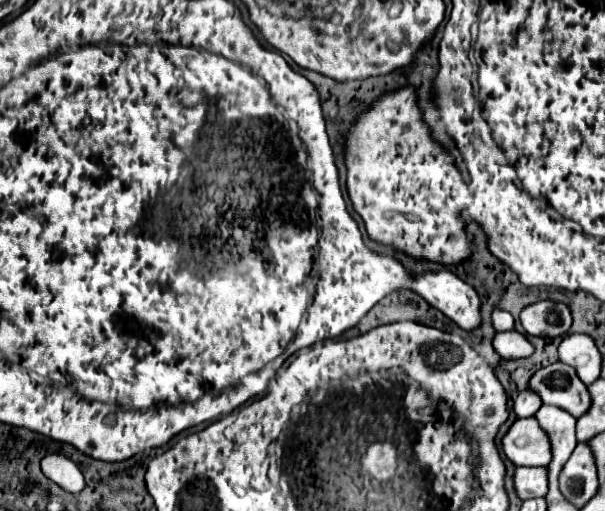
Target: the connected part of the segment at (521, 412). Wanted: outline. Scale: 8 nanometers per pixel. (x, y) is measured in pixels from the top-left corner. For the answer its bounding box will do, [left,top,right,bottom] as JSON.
[514,389,540,417]

